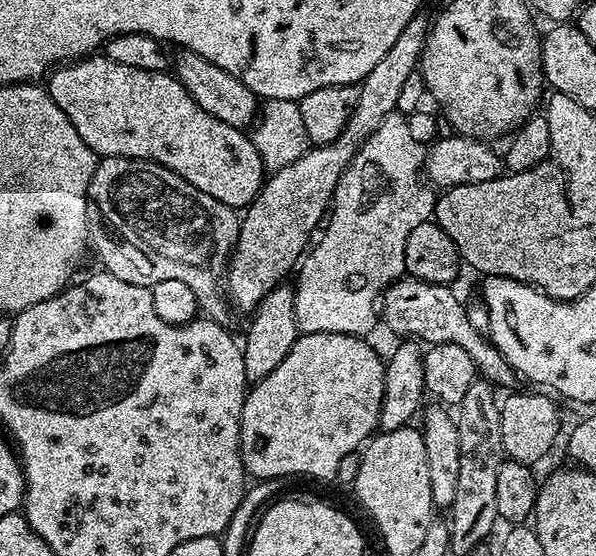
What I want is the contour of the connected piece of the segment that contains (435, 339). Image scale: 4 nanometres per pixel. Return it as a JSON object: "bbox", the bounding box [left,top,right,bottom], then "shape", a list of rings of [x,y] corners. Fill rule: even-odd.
{"bbox":[381,278,517,390],"shape":[[[410,278],[394,280],[381,294],[382,323],[384,320],[388,330],[396,332],[399,338],[410,338],[427,346],[433,344],[461,346],[469,353],[469,358],[473,358],[476,373],[482,379],[500,389],[507,388],[503,390],[514,389],[517,373],[511,369],[509,362],[505,362],[505,358],[484,333],[469,326],[464,301],[462,299],[459,301],[451,291],[452,289],[446,284],[430,284],[424,280]]]}

